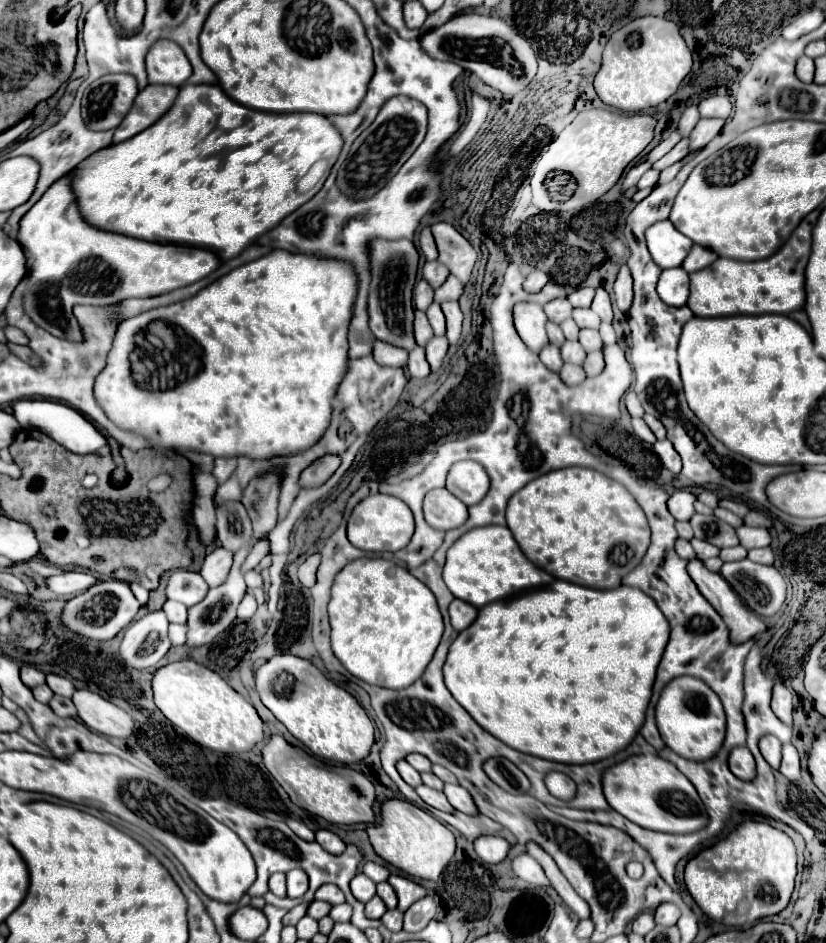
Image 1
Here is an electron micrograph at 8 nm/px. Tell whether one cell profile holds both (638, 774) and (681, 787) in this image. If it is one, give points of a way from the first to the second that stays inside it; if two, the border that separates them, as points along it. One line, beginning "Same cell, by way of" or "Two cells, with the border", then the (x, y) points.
Same cell, by way of (661, 782)

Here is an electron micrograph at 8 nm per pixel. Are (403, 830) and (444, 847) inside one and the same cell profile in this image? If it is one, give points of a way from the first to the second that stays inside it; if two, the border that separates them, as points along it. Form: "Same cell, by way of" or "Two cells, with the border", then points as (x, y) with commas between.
Same cell, by way of (416, 838)

